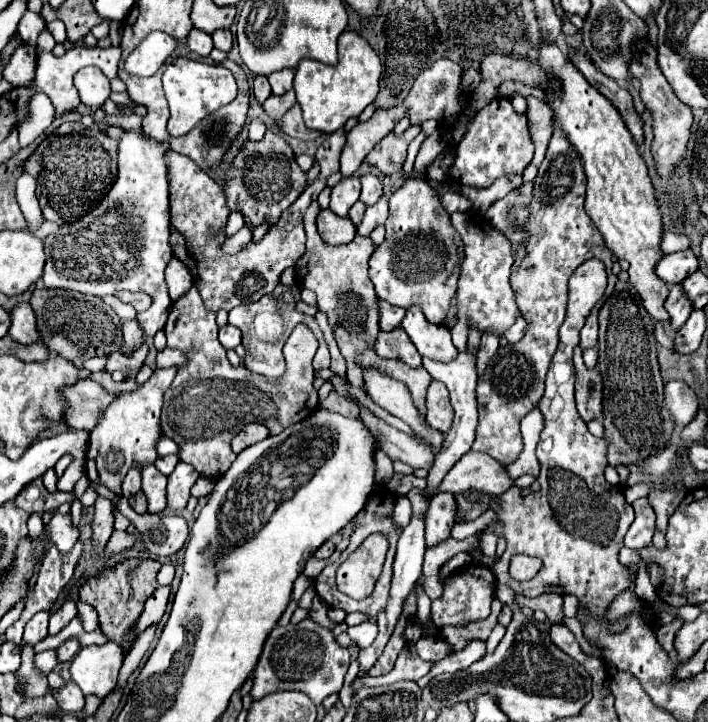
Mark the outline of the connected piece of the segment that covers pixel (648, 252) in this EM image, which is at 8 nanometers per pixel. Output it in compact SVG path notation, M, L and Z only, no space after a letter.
M539 40L537 42L537 58L529 58L529 56L507 56L507 54L499 54L499 52L489 52L489 54L483 54L481 58L480 69L482 75L482 83L479 83L477 88L472 92L471 108L465 113L465 116L459 120L459 124L455 126L455 130L449 134L449 142L459 142L459 138L463 136L467 128L467 122L471 112L477 112L477 106L485 106L491 98L495 98L497 86L507 80L513 80L513 82L525 82L527 86L537 86L545 92L547 96L547 104L549 108L553 110L553 124L557 128L563 130L563 134L567 136L567 140L571 143L573 150L579 154L581 162L583 162L583 170L585 170L585 176L587 176L587 200L585 200L585 212L589 214L589 218L593 220L593 224L597 226L597 230L601 232L603 240L605 240L605 246L613 252L615 258L619 260L627 260L629 262L629 282L633 284L633 288L639 292L641 300L643 300L643 306L645 310L659 322L667 322L669 316L663 308L663 302L667 298L667 284L663 280L659 280L655 276L655 264L657 260L663 256L661 248L659 248L659 242L661 242L661 214L659 214L659 208L657 208L657 202L655 202L655 190L653 190L653 184L649 180L649 174L647 174L647 166L645 166L645 160L641 158L639 150L637 150L637 144L631 136L631 132L627 130L621 114L617 112L617 108L599 92L595 90L587 78L573 66L573 62L569 60L567 54L563 54L559 50L557 44L551 44L551 42L545 42L545 40Z

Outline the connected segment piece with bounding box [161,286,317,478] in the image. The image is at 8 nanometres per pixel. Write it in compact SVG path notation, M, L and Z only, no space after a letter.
M195 286L173 302L165 324L167 346L181 350L187 356L187 364L177 368L177 376L165 392L161 428L163 436L179 444L179 458L207 478L223 476L233 464L235 454L229 444L245 424L265 424L275 436L293 426L301 418L299 412L305 410L309 396L315 396L311 360L317 352L317 340L305 324L295 326L287 338L283 347L287 374L279 380L253 374L243 364L237 368L231 366L225 356L225 348L217 340L217 332L215 314L205 310Z

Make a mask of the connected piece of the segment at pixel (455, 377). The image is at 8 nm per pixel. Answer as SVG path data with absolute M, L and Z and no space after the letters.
M459 352L459 356L453 362L435 362L429 358L423 358L423 368L431 374L433 380L443 382L449 388L451 394L451 406L453 406L453 426L445 432L445 446L441 446L441 450L435 454L433 466L429 468L427 474L427 496L425 500L429 502L433 492L439 488L443 476L451 470L451 466L465 454L471 450L471 444L475 440L475 428L477 428L477 400L475 400L475 386L477 386L477 372L475 372L475 356L469 356L467 352Z

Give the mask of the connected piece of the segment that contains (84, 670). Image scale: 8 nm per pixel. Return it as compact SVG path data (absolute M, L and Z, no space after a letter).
M105 642L103 646L81 648L71 662L71 680L81 688L85 696L105 698L117 684L117 674L123 662L123 650L117 642Z

